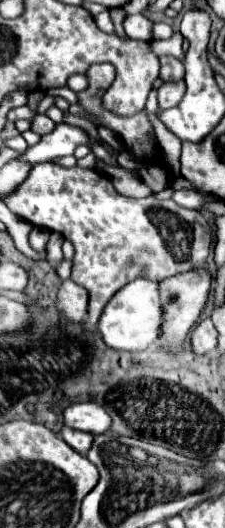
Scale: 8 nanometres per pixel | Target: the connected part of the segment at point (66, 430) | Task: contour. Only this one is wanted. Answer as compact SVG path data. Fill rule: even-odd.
M62 427L62 439L80 455L86 455L90 451L90 445L94 441L94 437L90 433L82 433L82 431L74 431L70 427Z

